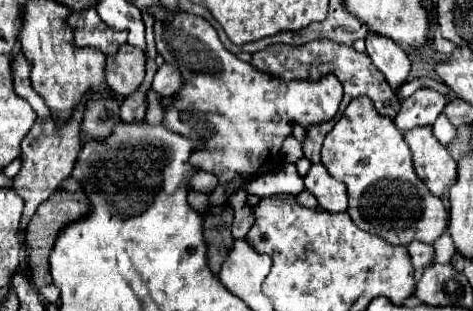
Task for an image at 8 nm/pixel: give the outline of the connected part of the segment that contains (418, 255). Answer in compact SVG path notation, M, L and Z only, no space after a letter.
M410 242L410 246L406 246L408 254L410 254L410 260L412 260L412 266L416 268L416 272L424 270L426 266L430 266L430 260L432 260L432 246L428 244L422 244L422 242Z

